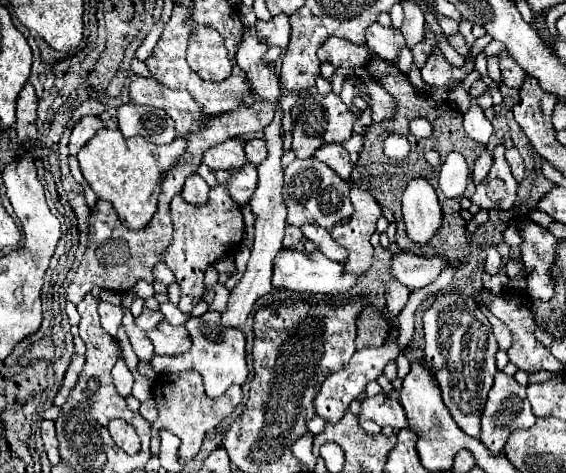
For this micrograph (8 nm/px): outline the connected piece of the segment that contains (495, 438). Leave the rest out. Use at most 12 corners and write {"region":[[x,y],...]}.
{"region":[[495,374],[481,442],[501,454],[509,434],[537,422],[525,386]]}

